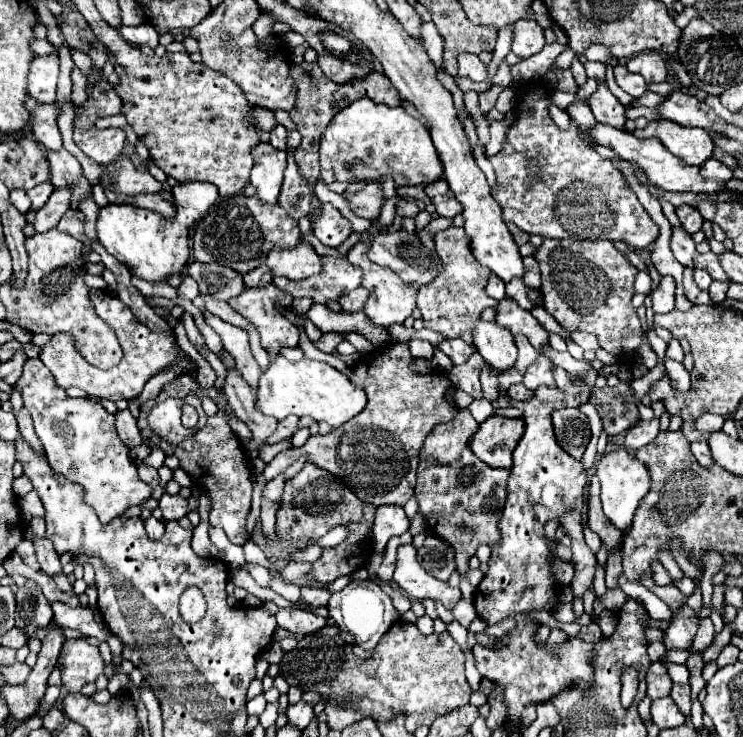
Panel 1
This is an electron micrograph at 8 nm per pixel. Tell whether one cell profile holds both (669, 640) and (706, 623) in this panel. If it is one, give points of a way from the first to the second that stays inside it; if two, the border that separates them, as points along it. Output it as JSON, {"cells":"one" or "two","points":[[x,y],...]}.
{"cells":"two","points":[[692,647],[692,643],[698,631],[699,619]]}

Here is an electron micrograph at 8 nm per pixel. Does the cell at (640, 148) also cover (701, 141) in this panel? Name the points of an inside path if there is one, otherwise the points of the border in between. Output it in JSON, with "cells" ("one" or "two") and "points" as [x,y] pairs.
{"cells":"two","points":[[633,132],[639,138],[658,138],[662,145],[672,152],[672,155],[679,157],[690,165],[699,166]]}

